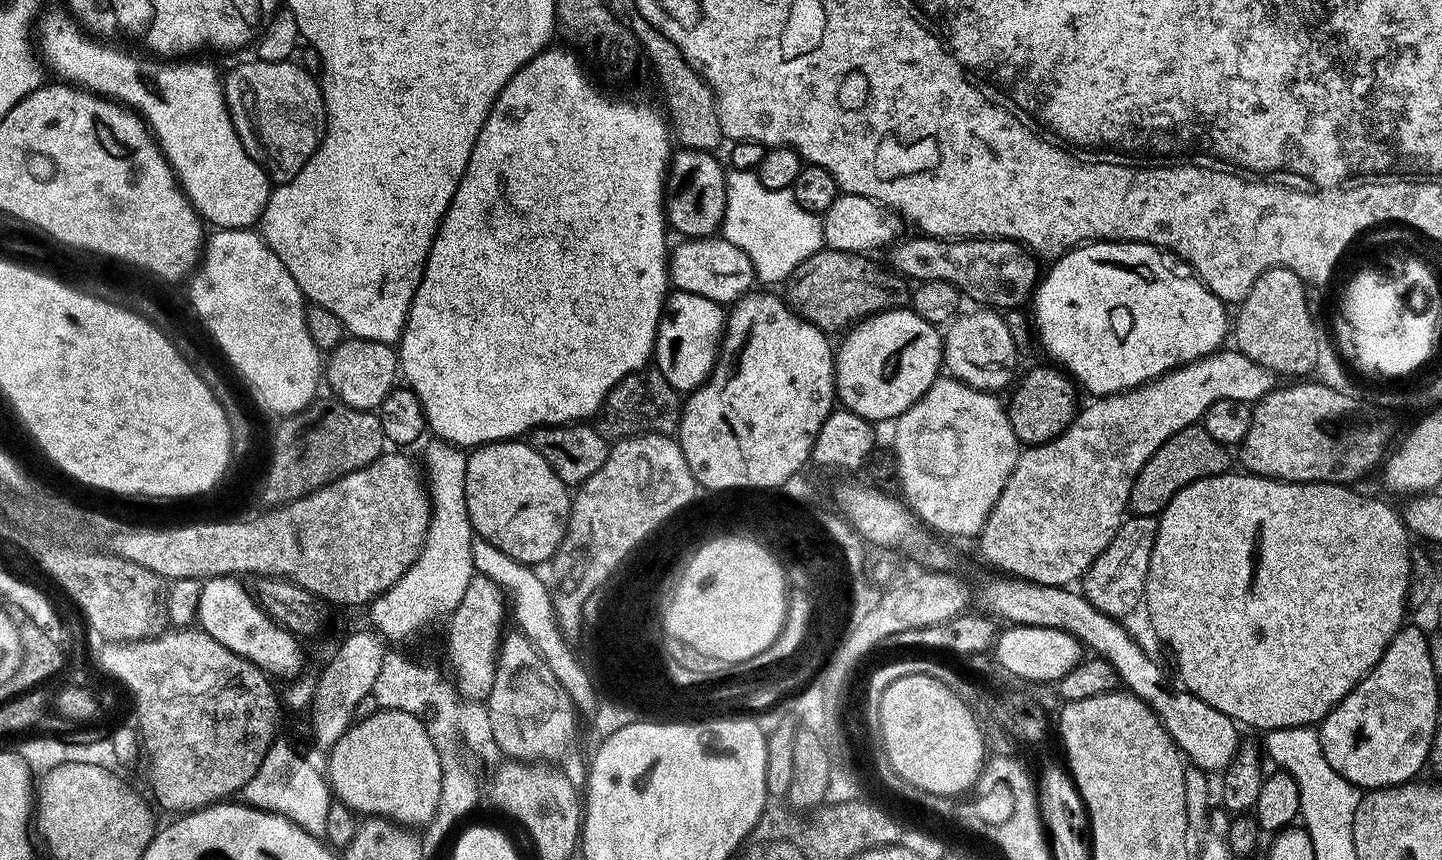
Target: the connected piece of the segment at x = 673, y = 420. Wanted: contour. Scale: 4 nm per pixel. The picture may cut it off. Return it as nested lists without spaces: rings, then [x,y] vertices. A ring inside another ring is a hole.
[[[648,366],[645,372],[633,371],[626,378],[616,381],[608,391],[602,411],[595,417],[594,427],[609,442],[625,440],[627,436],[672,434],[680,427],[681,411],[681,393],[676,392],[655,367]]]

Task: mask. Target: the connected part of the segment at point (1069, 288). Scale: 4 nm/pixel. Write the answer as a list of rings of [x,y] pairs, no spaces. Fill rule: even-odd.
[[[1098,240],[1095,242],[1085,242],[1079,246],[1073,246],[1057,255],[1056,260],[1041,275],[1036,291],[1030,297],[1032,304],[1030,316],[1034,321],[1034,336],[1044,347],[1044,352],[1049,356],[1048,360],[1053,365],[1059,366],[1081,389],[1092,392],[1093,397],[1112,396],[1115,392],[1123,392],[1125,388],[1136,388],[1139,384],[1148,384],[1151,380],[1156,380],[1160,376],[1165,376],[1168,372],[1180,368],[1184,364],[1189,364],[1192,360],[1201,360],[1202,357],[1217,351],[1220,344],[1230,332],[1230,312],[1223,300],[1220,300],[1206,287],[1195,275],[1187,274],[1183,276],[1180,272],[1175,272],[1167,264],[1165,253],[1161,249],[1155,248],[1153,244],[1133,244],[1122,240]]]

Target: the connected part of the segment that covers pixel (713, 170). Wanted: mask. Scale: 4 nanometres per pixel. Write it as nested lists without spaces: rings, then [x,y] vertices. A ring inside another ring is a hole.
[[[683,147],[670,158],[665,217],[669,227],[685,239],[715,236],[721,231],[726,214],[727,178],[726,168],[716,156],[711,151]]]

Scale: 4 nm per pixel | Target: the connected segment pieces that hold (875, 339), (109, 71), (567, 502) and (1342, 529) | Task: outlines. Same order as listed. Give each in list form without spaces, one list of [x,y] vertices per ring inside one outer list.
[[[901,306],[891,308],[885,312],[876,312],[856,321],[851,328],[843,333],[844,341],[838,344],[834,352],[836,362],[836,395],[839,403],[849,412],[858,414],[862,418],[879,422],[879,420],[895,421],[902,415],[930,386],[938,379],[942,372],[944,362],[944,342],[939,327],[918,313],[911,307]]]
[[[60,8],[50,9],[38,20],[38,56],[43,67],[61,81],[74,84],[77,88],[86,88],[98,96],[107,96],[135,110],[164,151],[164,158],[176,173],[176,180],[181,190],[188,195],[188,201],[209,225],[212,223],[217,229],[251,229],[268,204],[270,176],[258,162],[254,162],[254,158],[250,158],[250,154],[246,154],[234,130],[234,122],[230,118],[224,97],[221,69],[200,60],[204,58],[180,58],[169,62],[164,58],[135,56],[112,44],[116,42],[105,42],[89,34],[71,12]]]
[[[523,439],[495,440],[467,453],[465,504],[473,533],[520,564],[547,565],[555,557],[564,541],[573,499],[546,458]]]
[[[1235,470],[1223,472],[1218,476],[1208,476],[1204,479],[1196,480],[1192,484],[1186,485],[1184,488],[1178,489],[1172,496],[1172,499],[1164,505],[1163,511],[1159,513],[1158,523],[1156,525],[1156,537],[1154,538],[1154,550],[1150,554],[1150,570],[1146,574],[1146,586],[1144,587],[1143,607],[1146,609],[1148,620],[1152,623],[1153,629],[1160,640],[1161,645],[1165,649],[1172,651],[1172,656],[1176,659],[1176,668],[1180,671],[1179,683],[1183,685],[1187,691],[1193,692],[1198,699],[1206,702],[1210,706],[1214,706],[1214,710],[1218,710],[1222,714],[1226,714],[1231,720],[1236,721],[1237,725],[1244,726],[1249,724],[1252,728],[1262,728],[1261,730],[1269,730],[1273,728],[1284,727],[1306,727],[1316,726],[1323,721],[1324,717],[1341,704],[1345,698],[1352,693],[1353,688],[1359,684],[1373,666],[1382,658],[1382,654],[1386,650],[1386,646],[1390,646],[1390,642],[1396,637],[1402,625],[1405,623],[1404,608],[1409,607],[1408,587],[1411,585],[1412,568],[1410,554],[1410,533],[1404,526],[1404,522],[1399,511],[1396,512],[1384,500],[1375,500],[1372,496],[1363,496],[1360,492],[1355,492],[1355,487],[1346,484],[1294,484],[1287,480],[1278,480],[1266,476],[1254,476],[1251,474],[1243,474],[1239,476]]]

